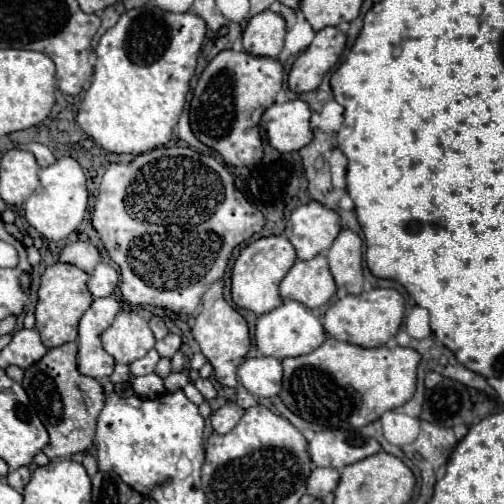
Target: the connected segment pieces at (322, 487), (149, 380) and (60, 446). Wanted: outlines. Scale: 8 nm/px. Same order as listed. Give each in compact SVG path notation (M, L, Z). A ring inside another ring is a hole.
M333 467L327 469L313 469L309 479L307 479L307 493L317 497L325 497L327 493L331 493L339 483L339 473Z
M149 373L149 375L143 375L143 377L133 377L131 387L133 387L135 395L141 397L141 399L157 399L165 393L163 379L155 373Z
M65 343L61 347L49 349L49 353L31 369L25 371L23 389L27 391L37 417L49 433L49 443L43 453L53 461L61 457L71 457L73 453L83 453L93 445L95 421L103 409L105 393L101 383L93 377L85 377L77 371L77 343Z

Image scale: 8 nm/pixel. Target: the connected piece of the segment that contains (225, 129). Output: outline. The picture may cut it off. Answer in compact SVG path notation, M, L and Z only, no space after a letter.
M221 51L201 73L191 99L191 131L213 147L227 165L253 165L263 157L263 141L259 121L267 107L275 103L275 95L283 85L283 67L269 57L253 57L245 51Z

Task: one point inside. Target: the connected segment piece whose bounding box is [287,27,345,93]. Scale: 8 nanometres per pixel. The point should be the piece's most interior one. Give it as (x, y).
(308, 70)

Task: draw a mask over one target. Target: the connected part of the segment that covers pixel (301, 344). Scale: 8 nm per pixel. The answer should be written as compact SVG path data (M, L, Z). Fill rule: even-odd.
M283 301L277 309L273 309L269 313L263 313L257 319L257 325L255 325L257 349L263 355L275 357L275 359L307 355L307 353L315 351L323 341L325 341L325 331L323 331L323 325L321 325L319 317L297 301Z

